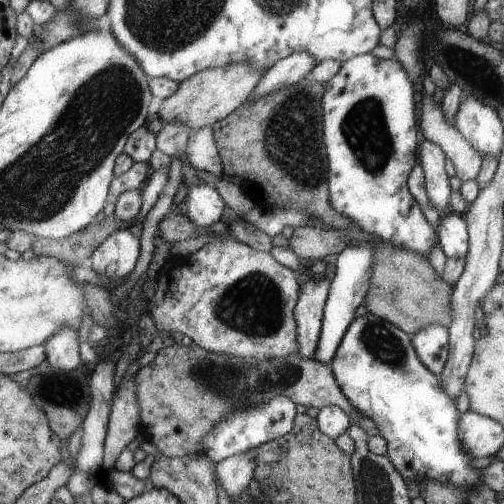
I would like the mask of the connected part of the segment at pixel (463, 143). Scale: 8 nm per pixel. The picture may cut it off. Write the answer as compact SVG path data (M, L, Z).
M432 95L421 96L419 121L425 138L438 144L448 160L452 160L455 176L462 182L474 181L479 175L484 156L449 123L441 104Z

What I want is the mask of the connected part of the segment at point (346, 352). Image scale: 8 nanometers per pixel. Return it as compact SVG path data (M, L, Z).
M362 314L349 326L330 365L346 398L376 423L387 440L386 456L405 478L412 498L425 489L422 477L465 489L481 488L484 470L470 466L474 458L461 442L456 399L418 358L410 334L375 314Z

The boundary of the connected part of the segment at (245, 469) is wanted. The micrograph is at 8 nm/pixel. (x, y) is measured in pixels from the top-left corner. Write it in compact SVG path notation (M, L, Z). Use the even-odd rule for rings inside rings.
M251 449L233 454L216 464L218 482L225 488L231 500L244 490L255 474L257 460Z

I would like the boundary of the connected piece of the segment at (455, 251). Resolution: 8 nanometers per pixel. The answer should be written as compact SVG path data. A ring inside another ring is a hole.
M451 210L443 214L437 228L437 240L447 258L466 258L469 249L469 234L464 215Z

